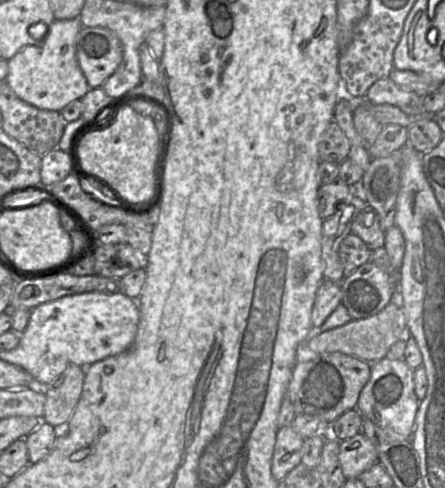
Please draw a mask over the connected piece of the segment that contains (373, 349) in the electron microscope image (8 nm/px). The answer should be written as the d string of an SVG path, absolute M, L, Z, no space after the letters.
M398 300L392 301L379 313L360 320L351 320L343 326L333 328L331 330L322 332L321 334L316 334L314 336L309 336L309 339L305 342L303 341L297 348L297 362L308 361L315 357L318 357L323 354L329 353L343 353L349 356L357 357L361 360L364 360L368 363L375 363L387 356L390 348L401 338L405 337L407 333L406 326L406 316L405 313L399 304Z

